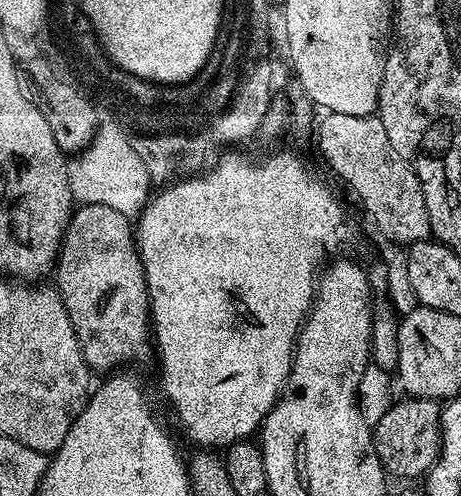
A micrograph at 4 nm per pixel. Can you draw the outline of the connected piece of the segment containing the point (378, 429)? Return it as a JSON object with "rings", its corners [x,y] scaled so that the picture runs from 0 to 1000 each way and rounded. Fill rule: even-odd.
{"rings":[[[913,798],[874,802],[844,813],[837,835],[807,863],[816,919],[835,954],[850,960],[918,962],[954,923],[954,839],[959,823],[948,808]]]}

